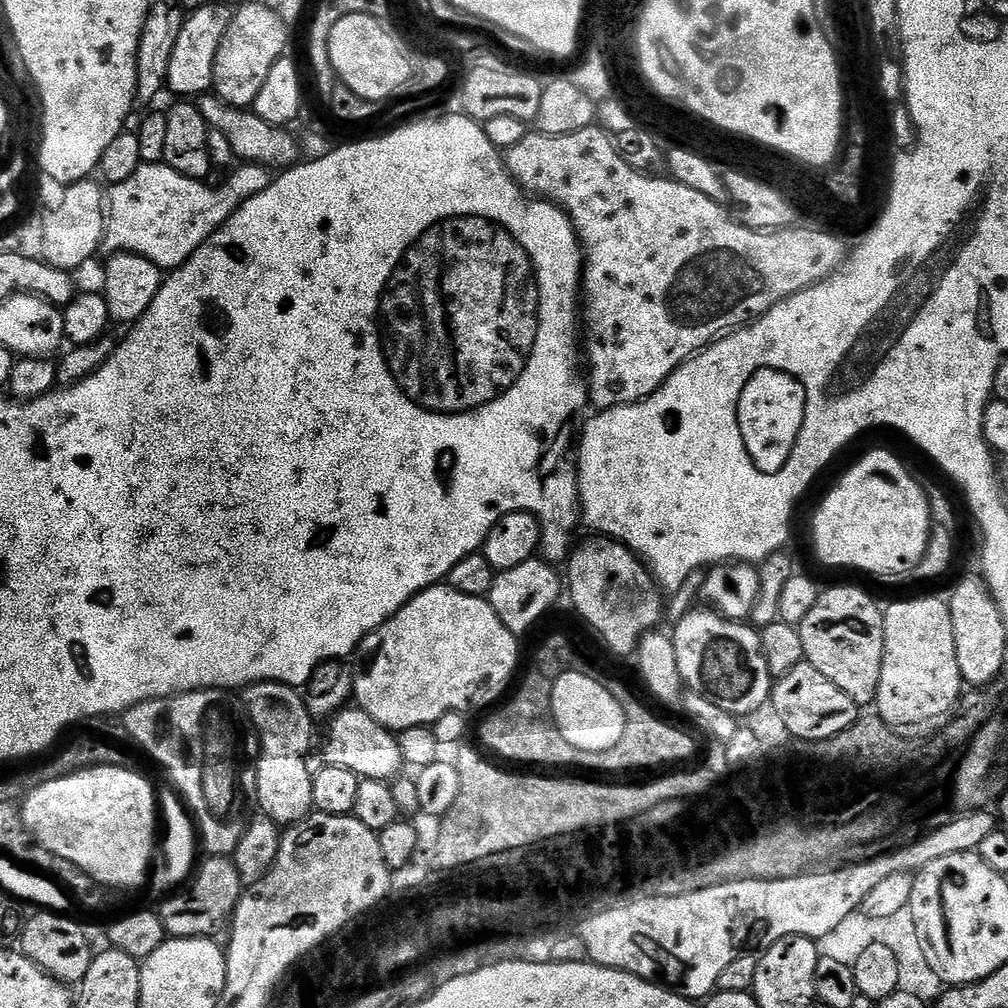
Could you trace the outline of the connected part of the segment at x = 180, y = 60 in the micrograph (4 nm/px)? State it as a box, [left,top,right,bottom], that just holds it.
[167,2,233,98]

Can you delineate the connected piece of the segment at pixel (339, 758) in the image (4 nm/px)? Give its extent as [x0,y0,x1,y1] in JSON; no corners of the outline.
[322,706,406,781]

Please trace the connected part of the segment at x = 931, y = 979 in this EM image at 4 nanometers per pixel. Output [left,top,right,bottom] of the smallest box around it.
[817,906,944,1004]

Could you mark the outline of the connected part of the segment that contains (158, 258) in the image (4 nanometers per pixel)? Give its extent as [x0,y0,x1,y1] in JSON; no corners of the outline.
[102,162,274,270]

